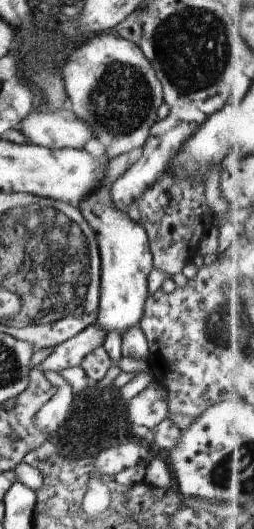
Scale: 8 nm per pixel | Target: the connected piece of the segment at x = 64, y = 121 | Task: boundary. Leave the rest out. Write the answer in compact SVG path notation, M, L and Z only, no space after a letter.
M61 109L57 113L30 112L20 123L20 131L29 144L49 149L81 149L93 139L91 127L81 121L72 109Z

